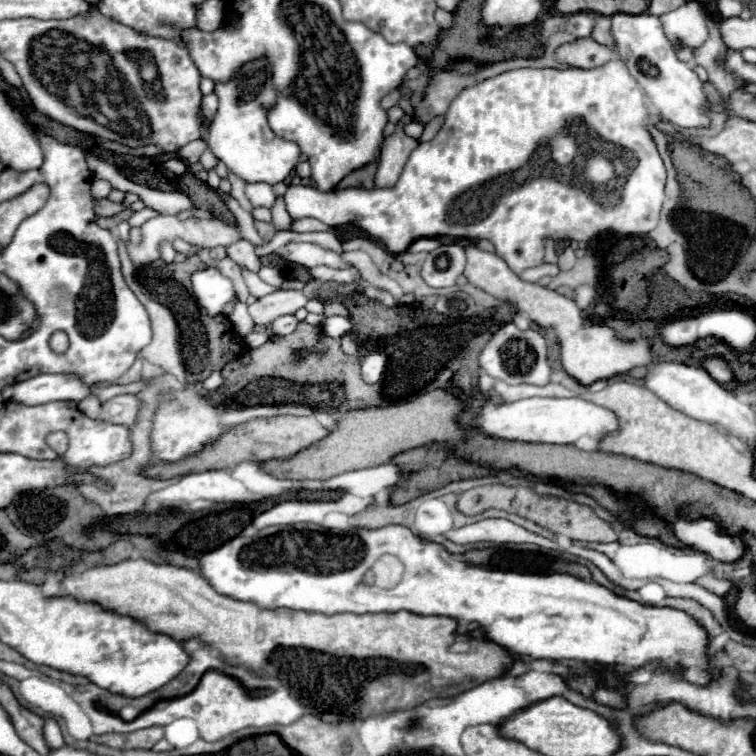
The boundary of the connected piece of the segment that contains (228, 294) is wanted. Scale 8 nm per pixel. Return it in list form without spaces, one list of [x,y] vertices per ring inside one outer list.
[[[208,266],[206,270],[198,270],[192,276],[192,288],[198,304],[208,310],[208,314],[222,314],[224,304],[236,294],[232,282],[220,274],[218,268]]]

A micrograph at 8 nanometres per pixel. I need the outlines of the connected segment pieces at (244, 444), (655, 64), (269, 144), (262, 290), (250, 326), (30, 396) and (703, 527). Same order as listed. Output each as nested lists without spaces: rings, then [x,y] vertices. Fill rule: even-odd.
[[[274,416],[264,420],[252,420],[246,424],[236,426],[232,432],[228,432],[222,440],[208,446],[196,456],[184,458],[174,464],[156,464],[146,470],[150,478],[176,478],[182,474],[192,472],[206,472],[206,470],[222,470],[228,466],[236,466],[242,462],[262,462],[262,460],[288,460],[290,456],[298,454],[300,450],[310,448],[310,444],[316,444],[326,436],[328,428],[324,428],[314,416]]]
[[[652,14],[612,16],[612,36],[618,46],[620,58],[626,62],[630,74],[644,88],[650,104],[660,112],[664,120],[678,128],[710,128],[708,116],[708,96],[704,92],[704,82],[696,76],[690,64],[680,62],[674,56],[672,44],[666,38],[660,18]]]
[[[232,80],[228,84],[216,84],[214,92],[218,94],[220,106],[208,134],[208,148],[212,150],[212,154],[246,182],[266,182],[266,184],[282,182],[292,172],[292,168],[300,162],[300,148],[294,142],[286,142],[278,138],[268,128],[268,120],[262,104],[274,102],[276,98],[274,88],[262,90],[258,98],[252,98],[250,102],[244,102],[240,98],[240,80]]]
[[[244,274],[244,280],[246,280],[246,284],[248,284],[250,294],[254,294],[256,298],[262,298],[262,296],[266,296],[266,294],[270,294],[270,292],[276,290],[276,288],[272,288],[272,286],[264,284],[256,274]]]
[[[242,302],[236,304],[234,312],[230,314],[230,320],[232,320],[236,332],[238,332],[242,338],[246,338],[246,336],[254,330],[254,322],[252,322],[252,318],[250,318],[250,314],[248,314],[248,310],[246,310],[246,306],[244,306]]]
[[[40,374],[30,380],[10,384],[2,390],[4,400],[14,400],[26,406],[46,404],[54,400],[80,402],[92,396],[92,386],[74,374]]]
[[[678,516],[672,530],[682,544],[722,562],[736,562],[746,552],[746,544],[742,544],[742,540],[734,540],[734,534],[718,528],[714,520],[690,520],[690,516]]]

